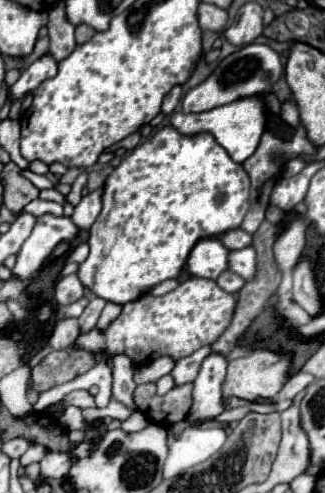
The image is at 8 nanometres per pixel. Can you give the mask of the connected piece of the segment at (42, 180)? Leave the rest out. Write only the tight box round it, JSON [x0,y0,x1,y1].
[21,171,53,189]

